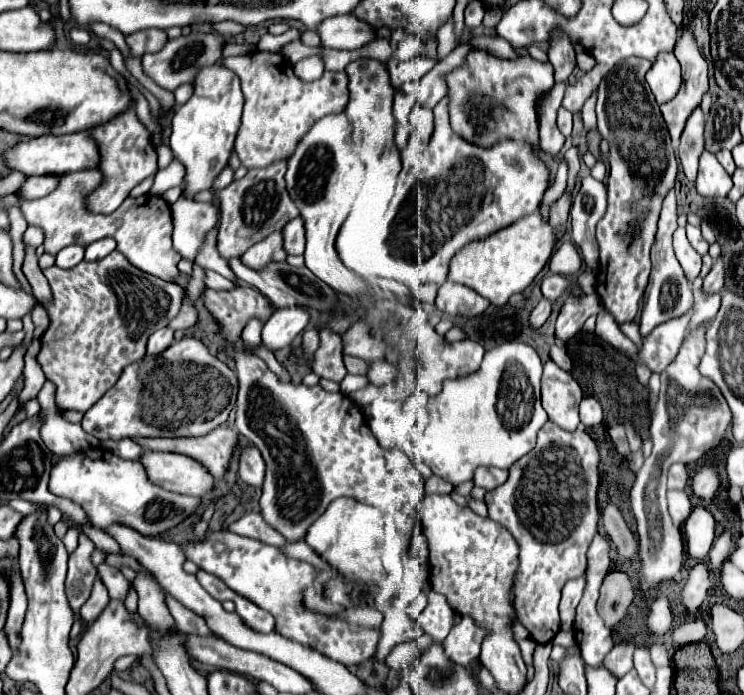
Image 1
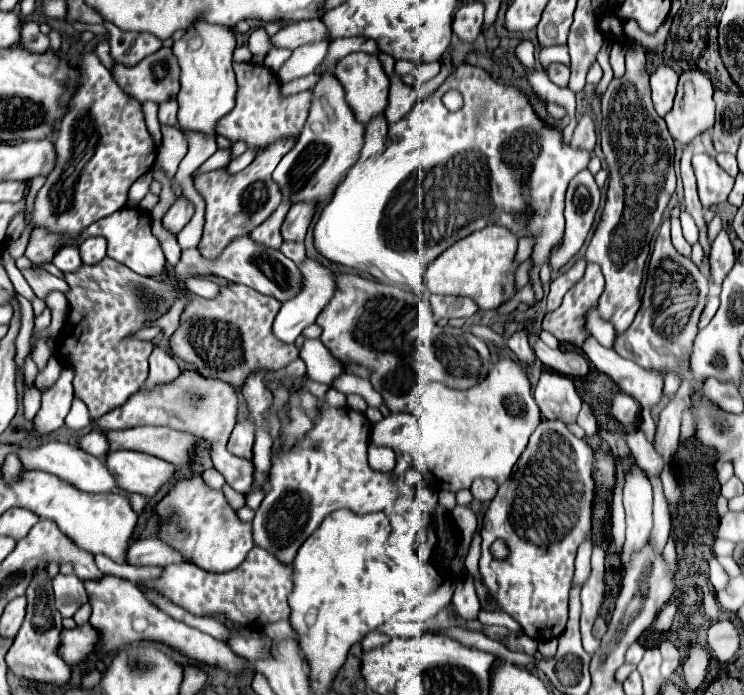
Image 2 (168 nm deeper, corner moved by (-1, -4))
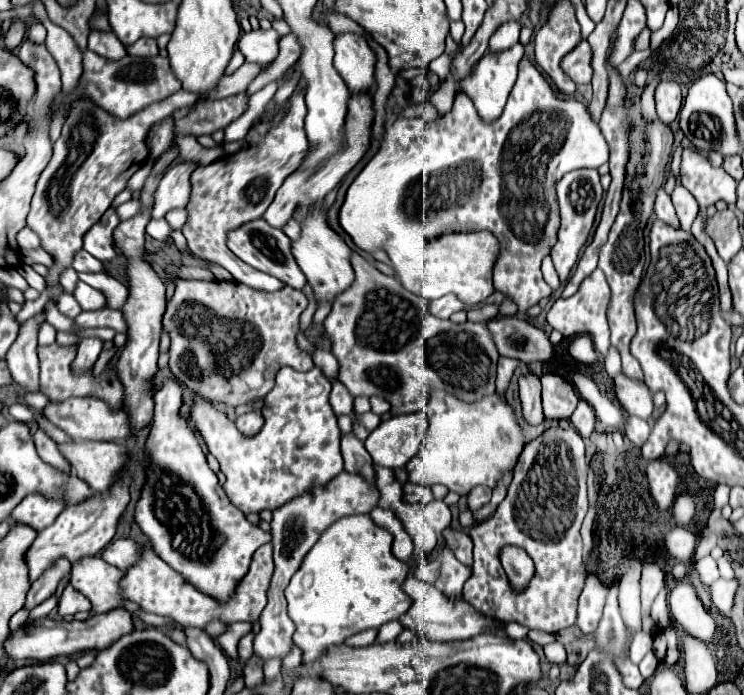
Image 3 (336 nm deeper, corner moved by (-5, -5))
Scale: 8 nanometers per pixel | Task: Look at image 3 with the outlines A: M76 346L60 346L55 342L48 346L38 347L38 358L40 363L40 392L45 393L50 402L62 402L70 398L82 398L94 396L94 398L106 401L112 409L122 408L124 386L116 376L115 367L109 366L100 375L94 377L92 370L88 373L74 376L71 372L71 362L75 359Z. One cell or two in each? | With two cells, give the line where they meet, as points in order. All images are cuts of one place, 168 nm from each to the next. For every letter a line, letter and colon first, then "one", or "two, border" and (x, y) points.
A: one

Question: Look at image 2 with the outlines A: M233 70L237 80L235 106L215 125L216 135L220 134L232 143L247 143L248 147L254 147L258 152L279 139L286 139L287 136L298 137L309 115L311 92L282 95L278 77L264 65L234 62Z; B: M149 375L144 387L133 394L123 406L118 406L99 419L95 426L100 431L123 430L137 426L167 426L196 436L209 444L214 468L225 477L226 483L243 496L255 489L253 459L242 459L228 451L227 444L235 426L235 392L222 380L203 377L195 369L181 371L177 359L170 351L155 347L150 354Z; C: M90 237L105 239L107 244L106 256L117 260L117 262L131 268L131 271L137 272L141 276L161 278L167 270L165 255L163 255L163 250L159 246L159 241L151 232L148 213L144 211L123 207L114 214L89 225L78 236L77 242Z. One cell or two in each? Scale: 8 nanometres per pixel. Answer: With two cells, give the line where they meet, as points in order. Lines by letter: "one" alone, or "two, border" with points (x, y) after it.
A: one
B: two, border (181, 371), (169, 383), (150, 388), (143, 387)
C: one

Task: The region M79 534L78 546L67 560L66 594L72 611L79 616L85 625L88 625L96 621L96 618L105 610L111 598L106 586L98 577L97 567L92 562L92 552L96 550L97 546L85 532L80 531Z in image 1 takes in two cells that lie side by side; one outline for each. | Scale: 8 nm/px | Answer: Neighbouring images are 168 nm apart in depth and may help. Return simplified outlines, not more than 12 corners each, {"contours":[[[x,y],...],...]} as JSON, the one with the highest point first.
{"contours":[[[80,531],[67,560],[66,594],[78,615],[98,569],[94,542]],[[96,577],[80,608],[85,625],[94,623],[110,602],[106,586]]]}

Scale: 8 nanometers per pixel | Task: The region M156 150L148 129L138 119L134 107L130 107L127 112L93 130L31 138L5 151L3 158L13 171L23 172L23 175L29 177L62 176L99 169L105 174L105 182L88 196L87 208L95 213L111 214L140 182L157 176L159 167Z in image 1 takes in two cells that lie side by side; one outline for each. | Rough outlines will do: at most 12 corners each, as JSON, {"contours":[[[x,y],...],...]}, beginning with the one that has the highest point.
{"contours":[[[134,107],[89,132],[105,182],[87,208],[111,214],[157,176],[157,147]],[[89,131],[44,135],[3,154],[29,177],[99,169]]]}

